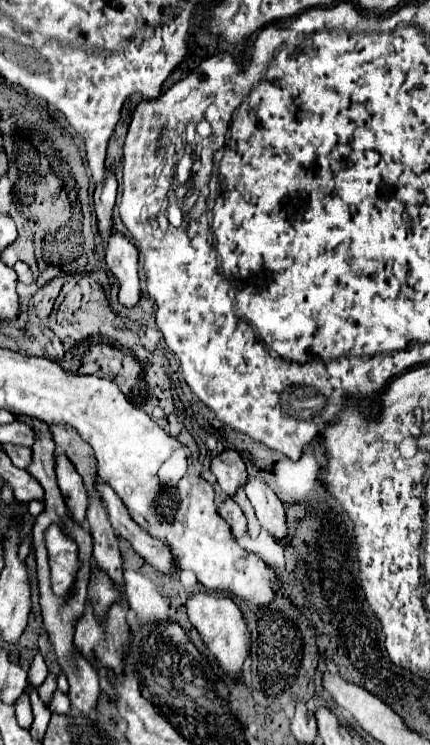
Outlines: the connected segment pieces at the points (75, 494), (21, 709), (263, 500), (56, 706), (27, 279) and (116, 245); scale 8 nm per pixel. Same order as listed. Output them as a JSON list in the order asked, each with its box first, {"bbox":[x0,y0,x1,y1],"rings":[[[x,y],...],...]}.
[{"bbox":[55,455,87,521],"rings":[[[55,455],[55,475],[57,475],[57,485],[61,489],[61,495],[65,497],[65,503],[71,511],[73,517],[79,517],[79,521],[85,521],[85,511],[87,511],[87,489],[83,485],[83,479],[71,465],[71,461],[63,455]]]},{"bbox":[15,693,33,729],"rings":[[[23,693],[17,701],[15,701],[15,715],[17,715],[17,723],[23,729],[29,729],[33,723],[33,709],[31,709],[31,701],[29,695]]]},{"bbox":[245,479,287,539],"rings":[[[249,479],[245,485],[245,493],[255,507],[255,515],[265,529],[275,539],[285,539],[287,523],[285,523],[285,509],[277,495],[265,485],[263,479]]]},{"bbox":[49,691,71,715],"rings":[[[55,691],[53,699],[51,699],[49,709],[51,709],[51,713],[61,713],[61,715],[67,715],[67,713],[71,711],[71,707],[69,707],[69,697],[67,697],[65,693],[61,693],[61,691]]]},{"bbox":[13,261,33,283],"rings":[[[17,261],[15,265],[13,265],[13,269],[15,269],[15,273],[17,273],[17,277],[19,277],[19,281],[21,283],[33,283],[33,273],[31,273],[31,269],[23,263],[23,261]]]},{"bbox":[107,227,139,307],"rings":[[[115,227],[111,229],[111,237],[107,241],[107,265],[113,275],[119,279],[119,301],[125,307],[133,307],[139,301],[139,265],[137,265],[137,247],[121,235]]]}]

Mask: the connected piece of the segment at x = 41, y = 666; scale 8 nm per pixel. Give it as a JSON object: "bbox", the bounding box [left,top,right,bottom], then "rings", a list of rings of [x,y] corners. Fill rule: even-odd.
{"bbox":[27,653,47,689],"rings":[[[37,653],[33,665],[31,665],[29,673],[27,673],[27,683],[29,683],[29,687],[37,689],[37,687],[45,681],[45,677],[47,677],[47,665],[45,665],[45,661],[43,661],[43,655]]]}

